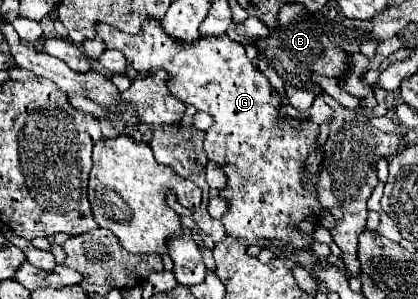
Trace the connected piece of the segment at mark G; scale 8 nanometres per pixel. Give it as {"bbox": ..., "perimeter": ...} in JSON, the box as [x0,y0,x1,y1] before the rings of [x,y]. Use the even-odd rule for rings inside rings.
{"bbox":[95,20,323,266],"perimeter":[[[145,20],[143,28],[139,34],[131,36],[125,32],[119,32],[117,28],[111,28],[109,24],[95,24],[97,36],[105,42],[107,48],[121,50],[135,70],[149,72],[149,70],[163,70],[169,74],[169,80],[165,82],[167,88],[175,98],[179,98],[183,104],[193,104],[197,110],[203,110],[215,118],[213,126],[205,130],[205,154],[209,160],[219,164],[225,174],[227,174],[227,188],[219,192],[221,198],[229,202],[229,212],[221,218],[225,230],[229,236],[237,240],[247,240],[247,242],[259,242],[259,240],[269,240],[275,246],[281,246],[289,242],[291,246],[297,248],[297,254],[285,252],[293,262],[301,266],[313,266],[317,258],[305,250],[307,244],[313,242],[311,232],[315,228],[317,216],[323,212],[323,208],[317,202],[315,194],[315,184],[319,178],[319,164],[323,160],[323,152],[315,150],[315,140],[319,134],[317,124],[307,122],[305,116],[301,118],[301,128],[293,130],[287,122],[285,116],[279,110],[279,94],[275,88],[269,84],[269,80],[255,68],[255,64],[247,58],[245,48],[231,40],[227,34],[223,36],[199,36],[193,42],[181,42],[181,40],[171,40],[163,32],[161,20]],[[303,162],[307,162],[307,172],[309,172],[309,182],[301,184],[301,168]]]}

